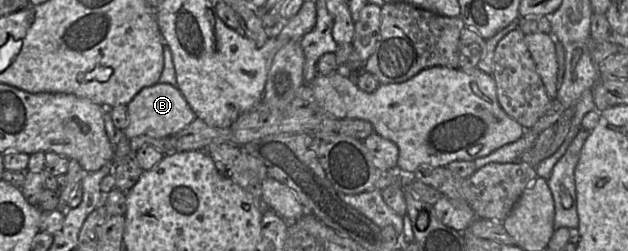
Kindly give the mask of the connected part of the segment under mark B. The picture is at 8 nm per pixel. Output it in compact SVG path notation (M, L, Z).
M156 83L144 87L127 104L128 125L122 133L132 139L141 135L153 138L173 136L186 128L197 117L178 88L171 84Z

